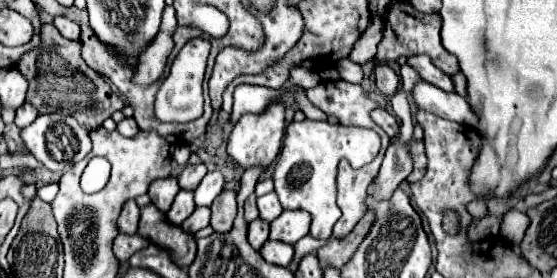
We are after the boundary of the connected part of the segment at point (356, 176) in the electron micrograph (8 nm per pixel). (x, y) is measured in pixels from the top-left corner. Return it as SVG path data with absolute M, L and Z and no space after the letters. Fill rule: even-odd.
M384 131L380 133L380 137L382 137L382 149L372 163L364 165L362 169L352 169L348 161L342 159L338 165L338 207L342 211L342 217L334 225L332 237L348 235L348 231L352 231L352 227L366 213L366 203L364 203L366 189L374 181L380 169L380 163L384 159L384 151L390 143L390 137Z

